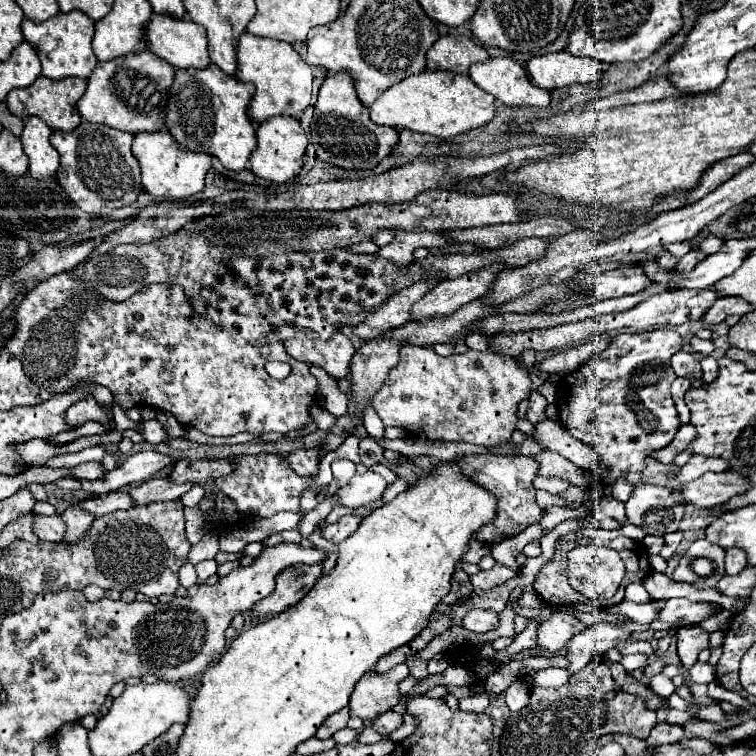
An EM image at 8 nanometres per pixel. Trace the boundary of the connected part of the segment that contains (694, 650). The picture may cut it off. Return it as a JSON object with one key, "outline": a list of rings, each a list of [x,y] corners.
{"outline":[[[699,625],[677,631],[677,653],[685,669],[691,669],[691,665],[697,663],[697,655],[707,649],[707,641],[709,633]]]}

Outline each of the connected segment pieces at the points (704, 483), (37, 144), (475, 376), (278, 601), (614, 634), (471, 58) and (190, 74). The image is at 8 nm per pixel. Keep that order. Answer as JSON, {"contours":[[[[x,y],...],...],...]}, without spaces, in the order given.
{"contours":[[[[723,471],[723,473],[705,473],[699,479],[687,483],[681,487],[681,497],[685,505],[693,507],[715,507],[721,505],[723,501],[729,501],[733,495],[739,495],[747,491],[747,481],[733,473],[733,471]]],[[[27,117],[21,141],[29,157],[29,173],[35,179],[45,179],[59,169],[59,153],[49,145],[51,127],[41,117]]],[[[403,345],[399,351],[399,365],[391,369],[387,381],[383,381],[381,389],[373,397],[373,407],[381,417],[383,425],[403,427],[419,439],[429,441],[465,441],[485,447],[499,447],[511,441],[511,433],[517,427],[517,405],[523,399],[529,399],[533,391],[533,383],[529,373],[517,365],[511,357],[499,357],[499,353],[491,351],[473,351],[469,349],[463,355],[441,357],[431,347]]],[[[293,565],[281,571],[277,575],[275,591],[263,601],[259,601],[249,611],[249,615],[255,613],[257,617],[265,617],[265,615],[277,615],[285,611],[289,605],[301,601],[311,591],[317,579],[319,579],[319,565]]],[[[597,623],[577,633],[567,645],[567,673],[579,673],[595,655],[605,655],[611,647],[623,641],[625,633],[621,629],[611,629],[609,623]]],[[[445,35],[435,41],[435,45],[427,51],[427,69],[437,71],[453,71],[453,73],[467,73],[471,63],[483,63],[489,55],[485,47],[477,45],[469,37]]],[[[213,63],[207,69],[177,69],[169,91],[165,127],[189,151],[209,153],[217,157],[223,167],[241,171],[247,167],[249,155],[257,145],[255,129],[247,113],[247,105],[253,95],[255,85],[223,73]]]]}

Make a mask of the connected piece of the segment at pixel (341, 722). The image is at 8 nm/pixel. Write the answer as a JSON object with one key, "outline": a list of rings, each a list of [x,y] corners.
{"outline":[[[341,709],[339,713],[333,713],[331,717],[327,717],[327,721],[317,729],[315,737],[317,739],[327,739],[333,733],[337,733],[339,729],[343,729],[347,725],[347,721],[349,721],[349,709]]]}

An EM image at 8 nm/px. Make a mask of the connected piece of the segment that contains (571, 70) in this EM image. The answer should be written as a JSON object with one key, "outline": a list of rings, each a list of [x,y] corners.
{"outline":[[[569,51],[545,53],[527,61],[529,81],[541,89],[599,81],[601,73],[601,63],[597,59],[581,59]]]}

